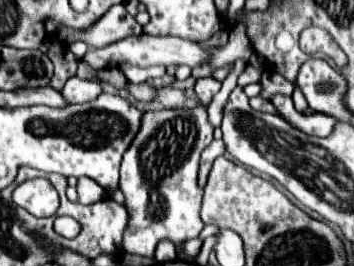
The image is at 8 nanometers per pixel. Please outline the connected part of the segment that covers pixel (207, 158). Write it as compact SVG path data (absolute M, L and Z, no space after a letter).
M213 141L203 153L201 153L201 163L199 163L199 187L205 187L205 181L207 181L207 175L211 171L211 165L213 161L225 153L225 145L223 141Z

